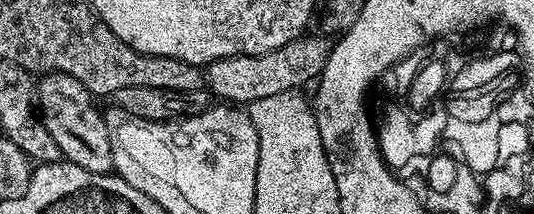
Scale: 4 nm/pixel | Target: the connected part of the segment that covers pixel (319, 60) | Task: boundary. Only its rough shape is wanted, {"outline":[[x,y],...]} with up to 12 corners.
{"outline":[[326,37],[205,67],[206,89],[250,104],[303,88],[333,54]]}

